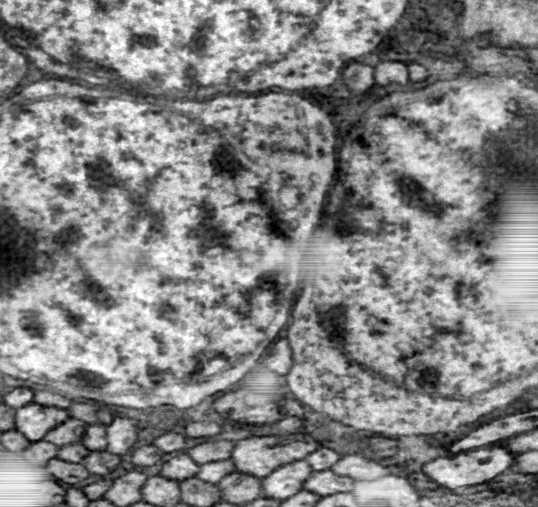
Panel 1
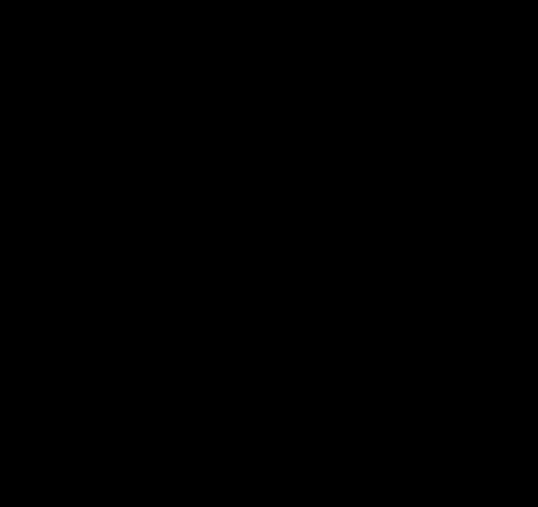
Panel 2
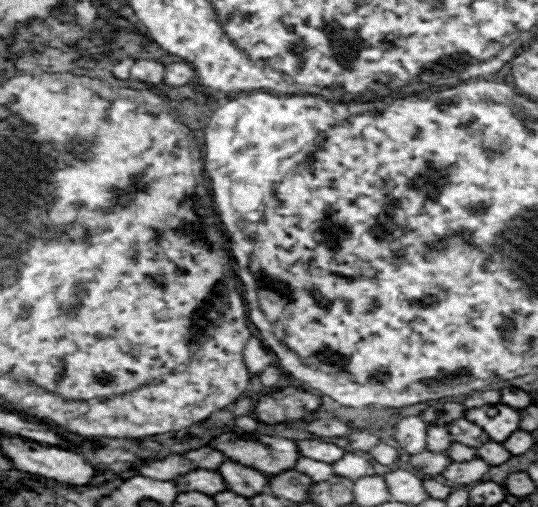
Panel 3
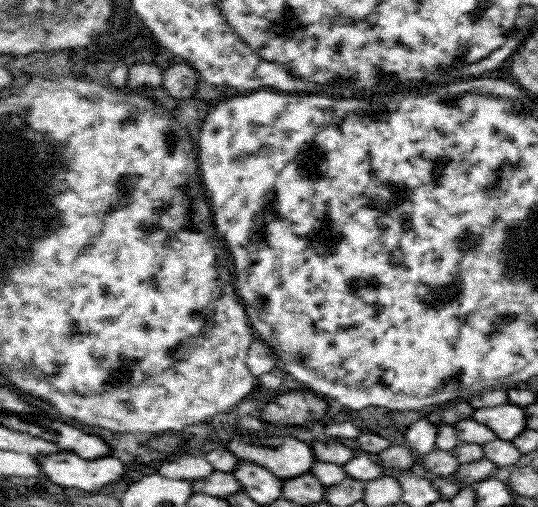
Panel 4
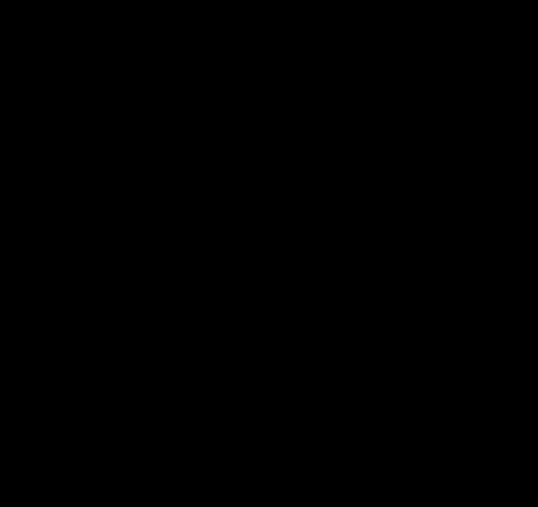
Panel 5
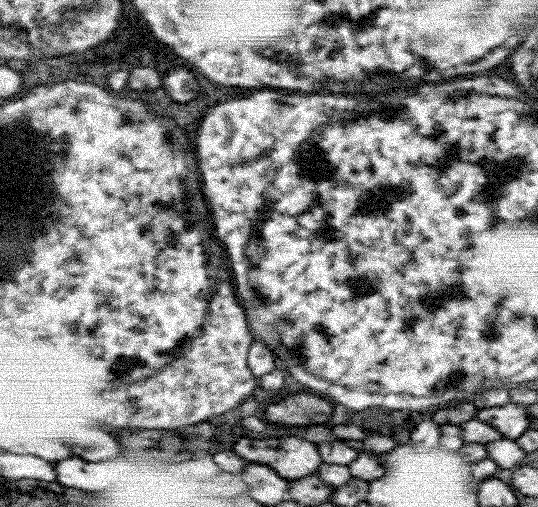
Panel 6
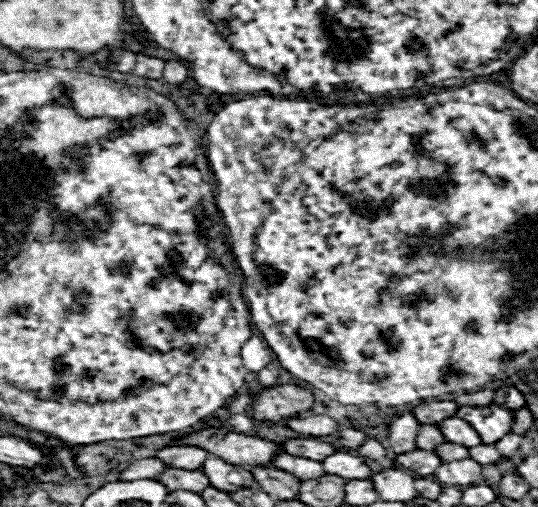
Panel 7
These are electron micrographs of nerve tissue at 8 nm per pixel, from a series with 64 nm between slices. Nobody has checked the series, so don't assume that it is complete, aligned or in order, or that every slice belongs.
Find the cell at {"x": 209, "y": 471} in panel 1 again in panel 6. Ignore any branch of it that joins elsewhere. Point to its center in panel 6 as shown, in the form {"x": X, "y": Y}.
{"x": 336, "y": 476}

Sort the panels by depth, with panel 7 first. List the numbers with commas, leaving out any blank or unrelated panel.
7, 3, 1, 4, 6

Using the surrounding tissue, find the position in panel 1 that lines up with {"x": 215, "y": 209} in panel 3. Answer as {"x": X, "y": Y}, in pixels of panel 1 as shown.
{"x": 322, "y": 209}

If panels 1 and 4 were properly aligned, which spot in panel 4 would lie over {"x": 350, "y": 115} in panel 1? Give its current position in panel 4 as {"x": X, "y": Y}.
{"x": 187, "y": 115}

